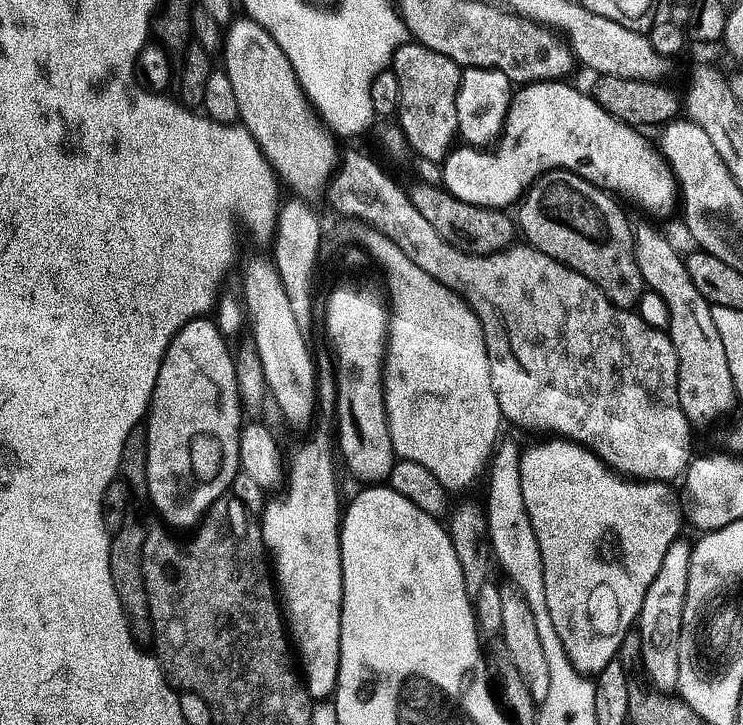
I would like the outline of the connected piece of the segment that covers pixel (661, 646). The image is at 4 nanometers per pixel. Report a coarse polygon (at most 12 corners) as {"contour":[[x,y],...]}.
{"contour":[[676,540],[640,611],[651,687],[680,687],[691,543]]}

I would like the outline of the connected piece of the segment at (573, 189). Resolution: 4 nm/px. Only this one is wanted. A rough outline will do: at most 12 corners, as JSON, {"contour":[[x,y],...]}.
{"contour":[[575,172],[536,176],[518,205],[531,247],[636,310],[633,227]]}

